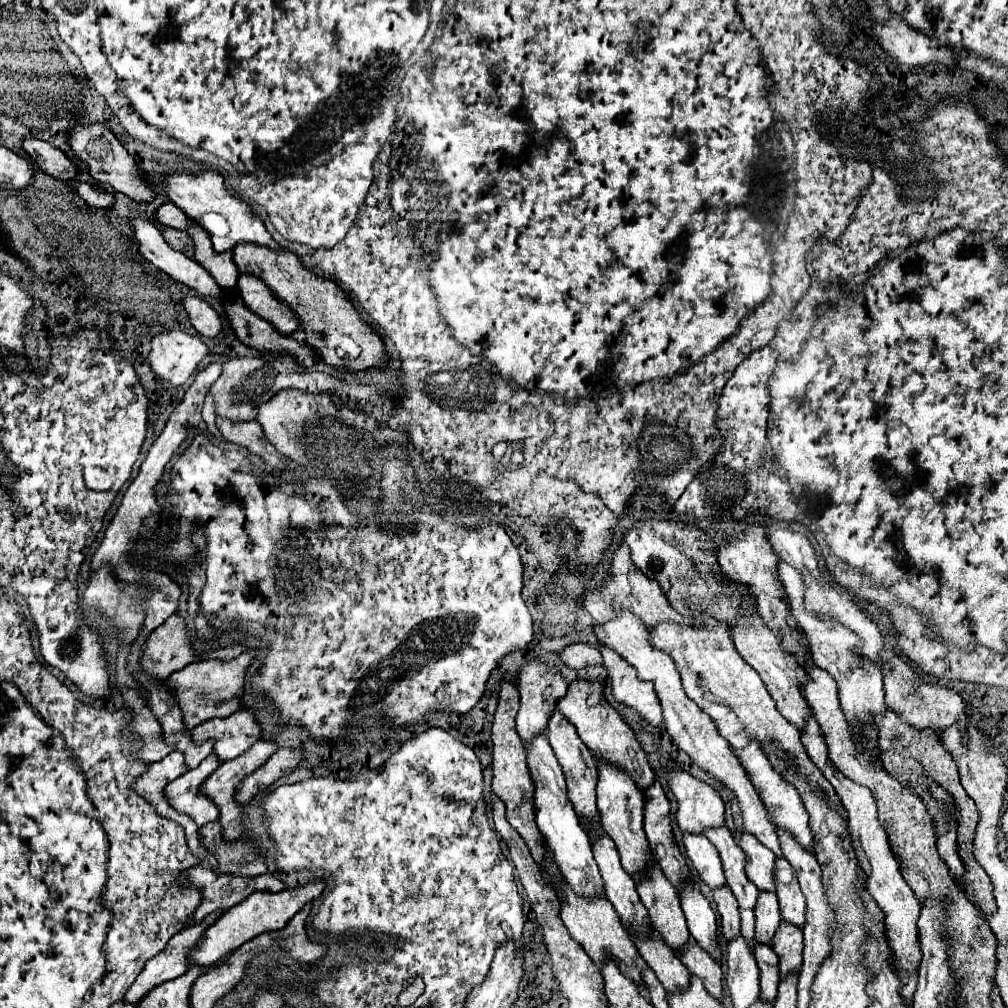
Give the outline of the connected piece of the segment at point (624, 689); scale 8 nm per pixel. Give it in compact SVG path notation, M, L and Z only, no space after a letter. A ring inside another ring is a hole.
M599 644L599 650L603 654L605 668L609 668L615 700L635 708L649 724L659 726L661 706L655 696L653 684L639 680L635 668L631 668L631 664L627 664L627 660L623 660L617 652L611 652L611 648L605 648L605 644Z

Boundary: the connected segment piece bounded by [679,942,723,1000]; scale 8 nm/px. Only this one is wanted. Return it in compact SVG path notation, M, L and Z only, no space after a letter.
M697 942L685 944L679 960L689 968L693 976L703 980L707 992L713 998L723 1000L723 970L703 948L699 948Z

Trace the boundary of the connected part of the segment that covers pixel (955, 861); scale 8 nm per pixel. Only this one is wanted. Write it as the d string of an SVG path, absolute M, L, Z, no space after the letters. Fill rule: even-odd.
M951 828L949 832L941 832L941 830L935 830L935 836L937 836L937 850L939 850L939 856L941 860L947 864L949 868L949 874L957 880L961 874L963 874L963 864L955 852L955 828Z

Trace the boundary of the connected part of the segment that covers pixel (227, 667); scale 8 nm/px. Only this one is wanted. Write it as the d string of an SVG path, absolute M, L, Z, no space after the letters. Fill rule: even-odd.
M245 652L233 660L203 660L189 664L181 672L167 678L167 686L173 688L179 706L187 718L187 728L193 730L195 726L213 716L227 718L241 708L241 694L247 688L247 670L251 668L253 658L255 652Z

